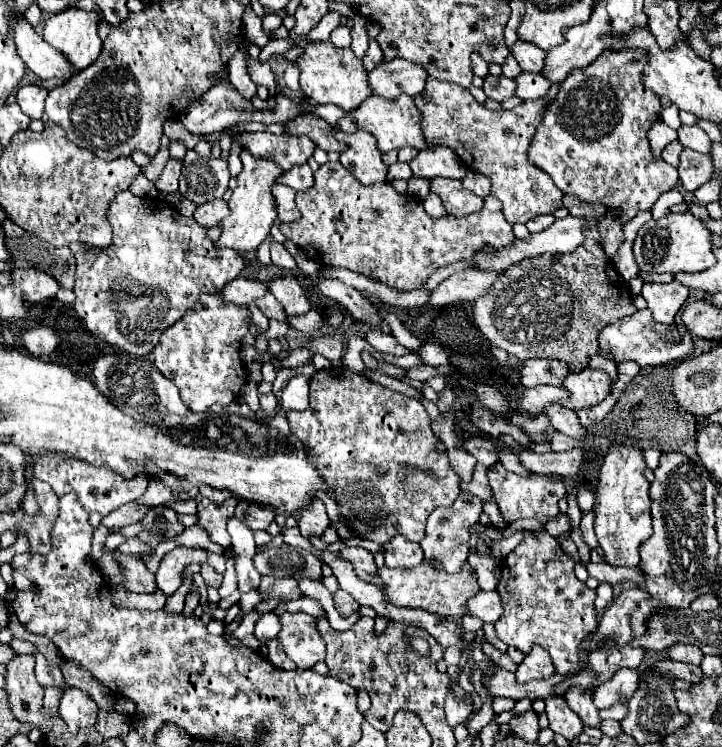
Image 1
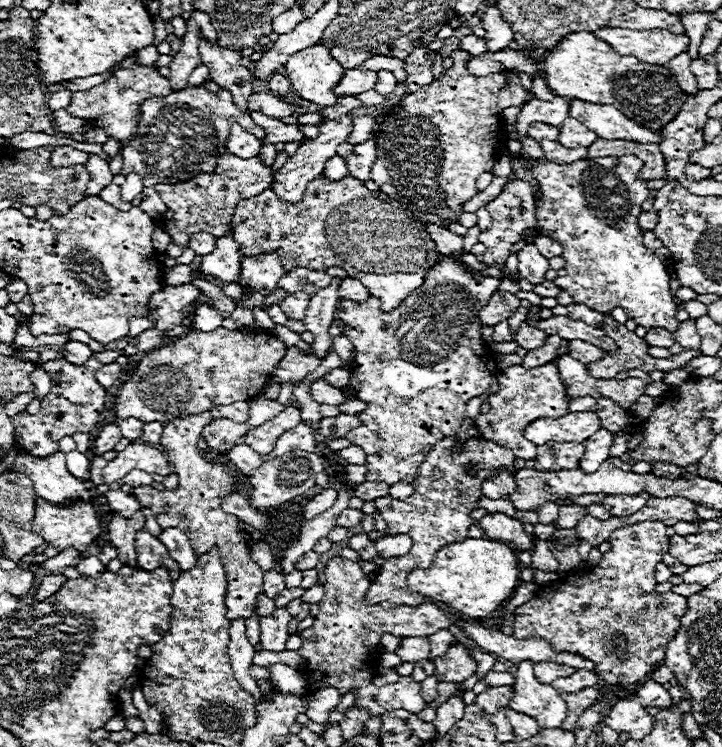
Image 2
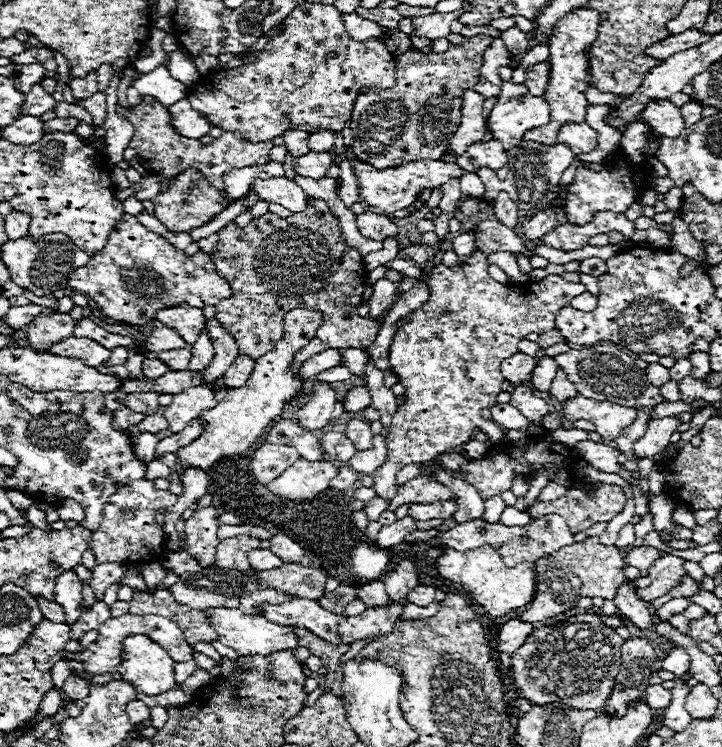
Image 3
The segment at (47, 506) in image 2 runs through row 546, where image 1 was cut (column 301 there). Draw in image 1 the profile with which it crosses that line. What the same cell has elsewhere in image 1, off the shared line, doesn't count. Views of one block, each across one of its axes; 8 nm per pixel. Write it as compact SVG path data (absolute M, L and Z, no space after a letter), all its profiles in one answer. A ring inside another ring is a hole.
M310 42L304 46L304 54L298 58L298 66L302 70L300 74L300 88L314 104L336 104L344 112L356 110L368 96L372 96L372 88L368 86L368 72L360 58L354 56L352 48L338 48L332 42Z

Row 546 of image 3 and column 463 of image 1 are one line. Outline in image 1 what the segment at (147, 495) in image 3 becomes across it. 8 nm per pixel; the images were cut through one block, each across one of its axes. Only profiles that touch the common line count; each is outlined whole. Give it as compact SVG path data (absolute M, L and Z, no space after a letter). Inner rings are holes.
M428 78L426 90L414 102L422 112L422 130L428 146L450 146L468 168L488 176L492 180L492 194L502 202L508 224L526 224L530 218L552 214L562 206L562 194L552 178L526 162L532 134L548 108L544 100L526 100L514 110L488 110L462 86Z

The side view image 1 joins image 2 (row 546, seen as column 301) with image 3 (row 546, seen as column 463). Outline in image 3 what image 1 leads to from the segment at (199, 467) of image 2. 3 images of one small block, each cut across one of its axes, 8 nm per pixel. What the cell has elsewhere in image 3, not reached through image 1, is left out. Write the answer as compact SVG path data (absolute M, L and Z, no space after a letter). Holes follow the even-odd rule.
M240 534L234 538L226 538L218 544L216 550L216 566L218 568L234 568L234 570L250 570L248 552L260 548L260 540L248 534Z

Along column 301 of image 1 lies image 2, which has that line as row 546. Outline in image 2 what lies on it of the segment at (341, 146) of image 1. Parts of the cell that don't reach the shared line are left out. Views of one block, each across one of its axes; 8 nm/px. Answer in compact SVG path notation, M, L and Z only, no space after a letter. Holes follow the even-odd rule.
M134 512L132 518L122 518L120 514L114 514L112 520L108 522L106 538L112 546L118 548L118 558L122 564L136 566L134 542L136 542L136 532L144 528L144 522L146 518L142 512Z

